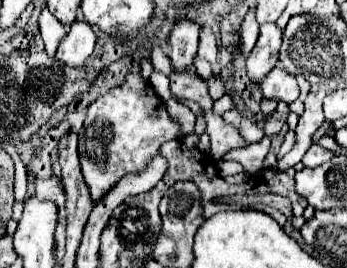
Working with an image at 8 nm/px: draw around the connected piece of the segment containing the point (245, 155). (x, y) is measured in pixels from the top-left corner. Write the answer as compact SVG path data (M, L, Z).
M265 135L261 139L261 143L255 143L255 145L249 145L245 149L235 149L235 151L229 151L223 159L233 159L233 161L239 161L247 173L259 173L261 171L261 163L265 159L265 155L269 153L269 145L271 145L271 137Z

